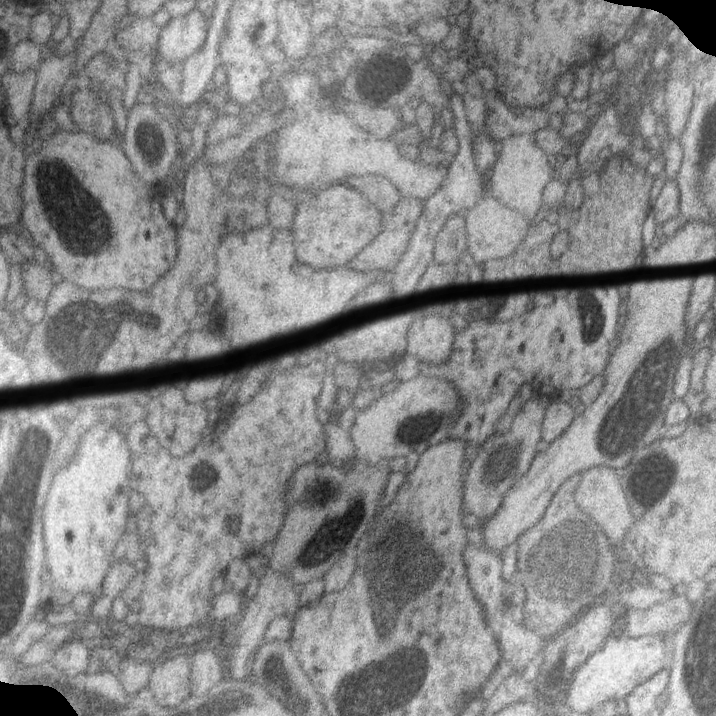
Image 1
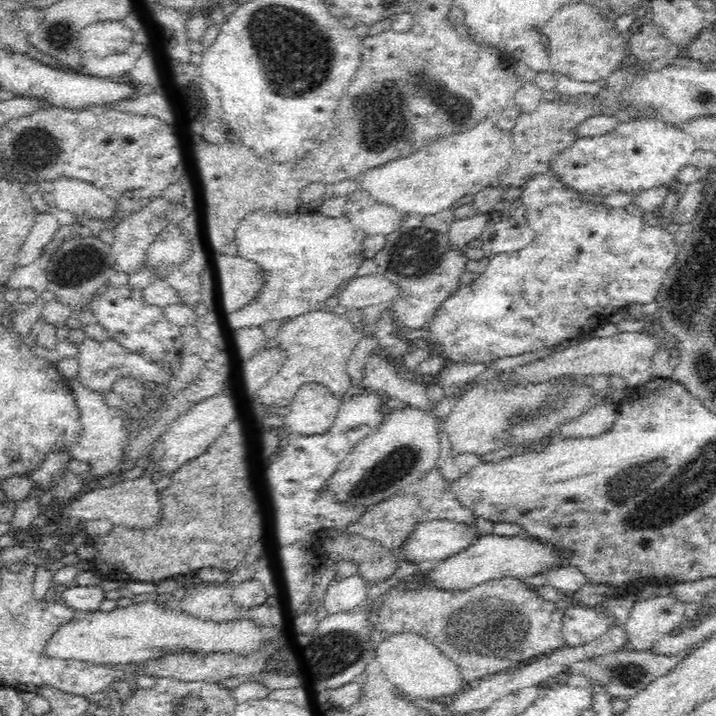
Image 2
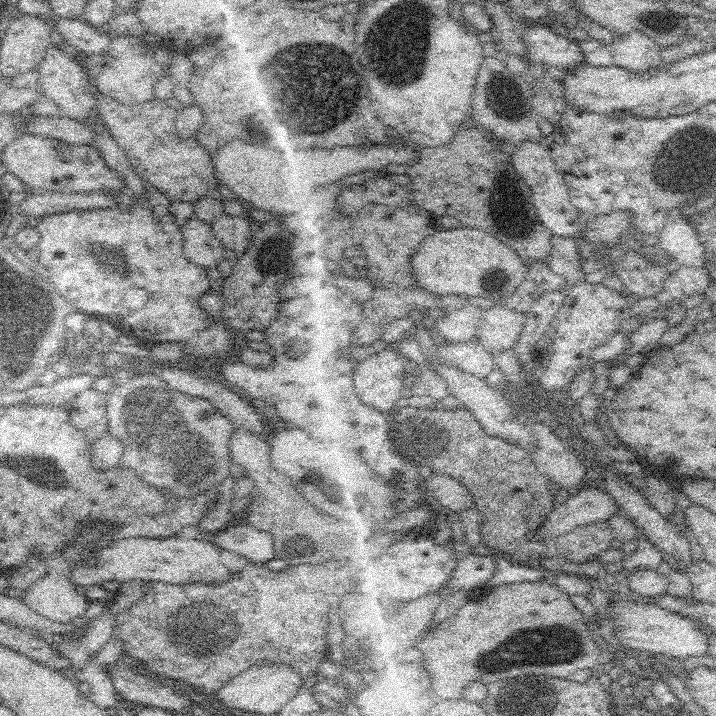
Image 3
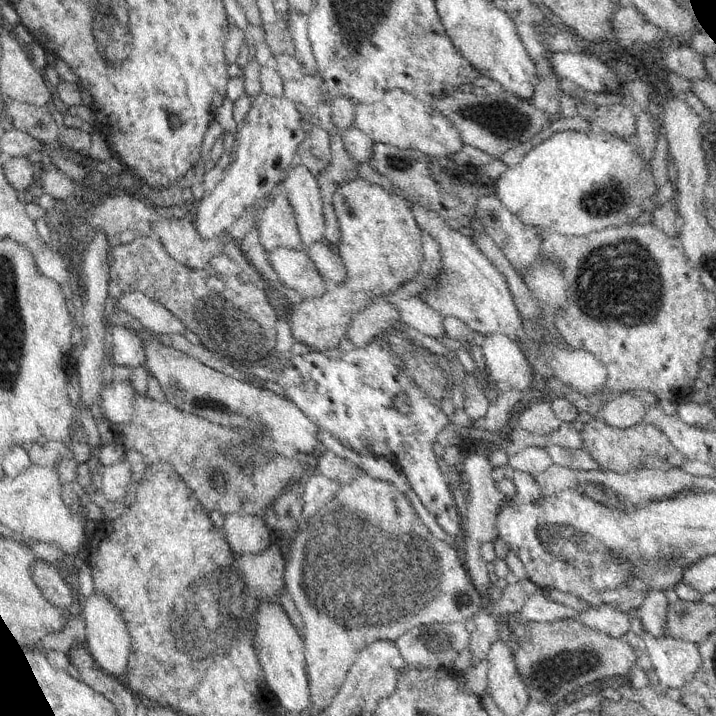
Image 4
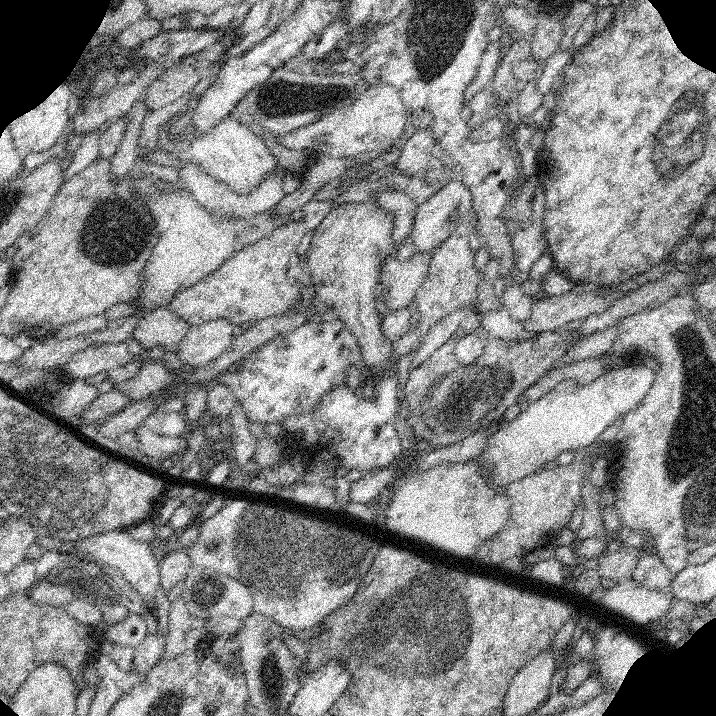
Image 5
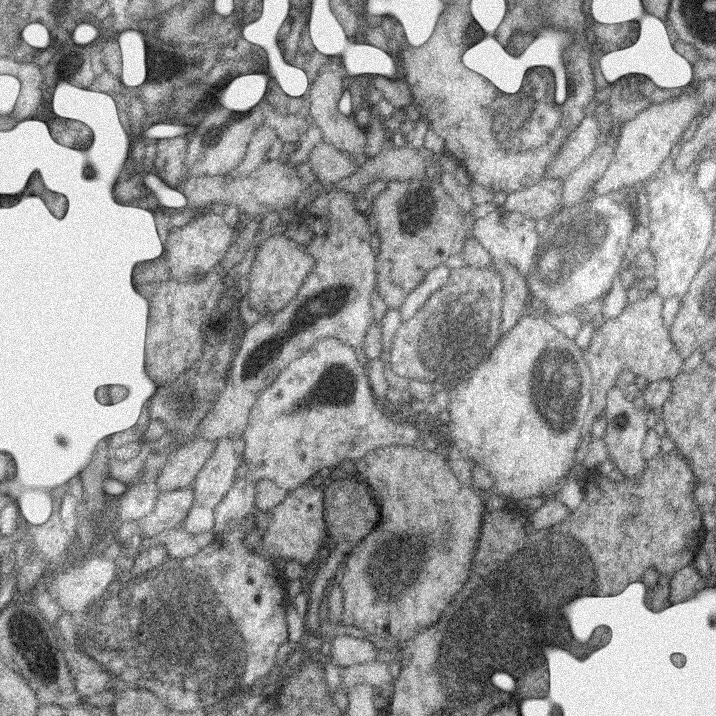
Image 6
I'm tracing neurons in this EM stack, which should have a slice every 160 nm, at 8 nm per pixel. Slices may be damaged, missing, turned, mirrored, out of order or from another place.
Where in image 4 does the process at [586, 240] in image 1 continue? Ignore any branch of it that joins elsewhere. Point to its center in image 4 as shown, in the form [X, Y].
[234, 325]

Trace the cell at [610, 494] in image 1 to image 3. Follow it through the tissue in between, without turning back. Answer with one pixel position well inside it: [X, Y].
[263, 689]

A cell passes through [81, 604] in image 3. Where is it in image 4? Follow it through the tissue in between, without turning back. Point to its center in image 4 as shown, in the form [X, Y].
[368, 567]

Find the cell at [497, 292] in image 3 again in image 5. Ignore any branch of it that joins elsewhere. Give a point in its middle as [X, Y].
[348, 251]

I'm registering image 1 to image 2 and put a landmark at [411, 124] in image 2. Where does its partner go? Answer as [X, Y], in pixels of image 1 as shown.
[125, 355]

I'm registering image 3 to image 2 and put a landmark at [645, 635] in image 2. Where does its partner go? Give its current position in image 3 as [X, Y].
[60, 630]

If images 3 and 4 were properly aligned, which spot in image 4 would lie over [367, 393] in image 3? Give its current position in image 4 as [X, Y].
[305, 352]

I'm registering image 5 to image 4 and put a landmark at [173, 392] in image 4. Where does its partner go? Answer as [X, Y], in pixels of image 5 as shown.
[504, 474]

